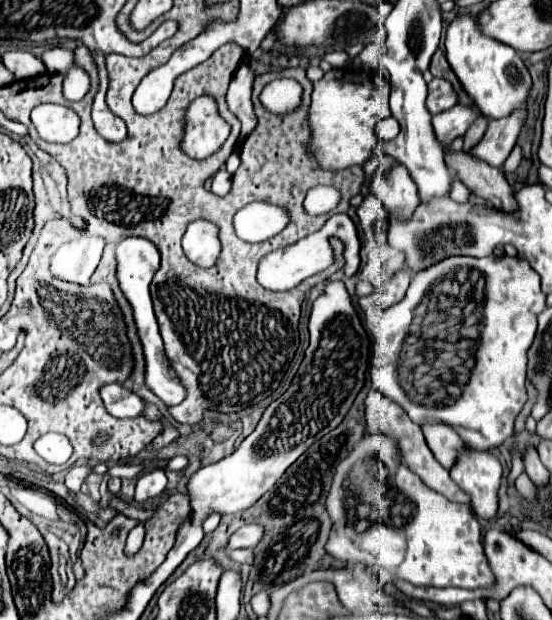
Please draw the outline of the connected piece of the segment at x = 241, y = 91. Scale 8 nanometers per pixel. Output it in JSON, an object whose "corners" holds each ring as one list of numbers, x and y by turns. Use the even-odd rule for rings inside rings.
{"corners":[[240,65,230,81,230,89,226,93,226,105,228,109,240,119,242,123,242,131,240,131,240,141,246,139,254,127,256,127,256,115,252,109,252,81,254,81,256,73,248,67,248,65]]}

